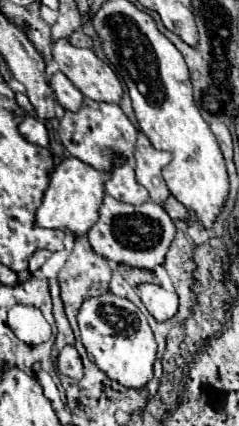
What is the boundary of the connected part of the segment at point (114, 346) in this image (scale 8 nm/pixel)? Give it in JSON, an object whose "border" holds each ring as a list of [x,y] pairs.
{"border":[[[111,291],[89,297],[83,301],[77,315],[81,341],[89,355],[93,355],[95,365],[113,381],[119,381],[125,387],[145,387],[153,377],[153,363],[157,353],[157,343],[153,331],[147,323],[147,317],[125,297],[117,297]]]}

